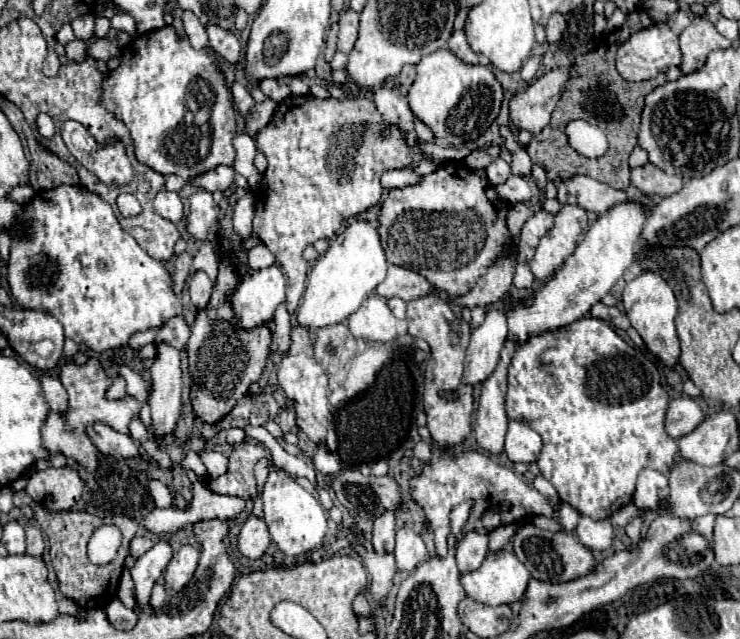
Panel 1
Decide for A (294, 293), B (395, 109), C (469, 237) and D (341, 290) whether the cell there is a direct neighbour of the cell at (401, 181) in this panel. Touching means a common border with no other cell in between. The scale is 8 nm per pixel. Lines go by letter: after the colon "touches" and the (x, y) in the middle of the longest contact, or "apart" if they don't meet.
A: touches (387, 171)
B: apart
C: touches (407, 185)
D: apart

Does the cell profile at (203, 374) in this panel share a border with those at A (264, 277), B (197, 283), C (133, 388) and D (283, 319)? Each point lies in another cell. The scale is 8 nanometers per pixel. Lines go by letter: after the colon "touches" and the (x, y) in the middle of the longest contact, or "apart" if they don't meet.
A: touches (237, 315)
B: touches (210, 297)
C: apart
D: touches (272, 336)

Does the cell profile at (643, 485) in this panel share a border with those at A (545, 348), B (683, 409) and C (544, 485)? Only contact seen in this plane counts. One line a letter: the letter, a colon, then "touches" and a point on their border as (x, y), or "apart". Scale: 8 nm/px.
A: touches (639, 473)
B: apart
C: apart

